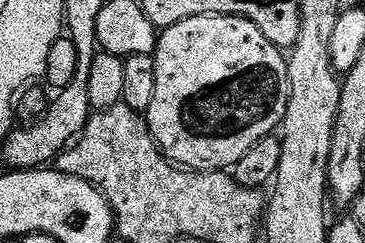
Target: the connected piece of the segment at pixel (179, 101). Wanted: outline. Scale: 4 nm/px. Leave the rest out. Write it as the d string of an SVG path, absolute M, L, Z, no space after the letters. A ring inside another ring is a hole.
M195 16L186 18L186 22L178 22L174 26L163 29L156 41L156 69L158 70L158 86L154 90L154 102L150 102L150 110L146 113L148 128L164 157L184 170L194 172L211 172L213 170L235 169L237 162L262 138L273 135L283 125L286 106L288 105L288 61L285 53L276 48L254 22L237 16Z

